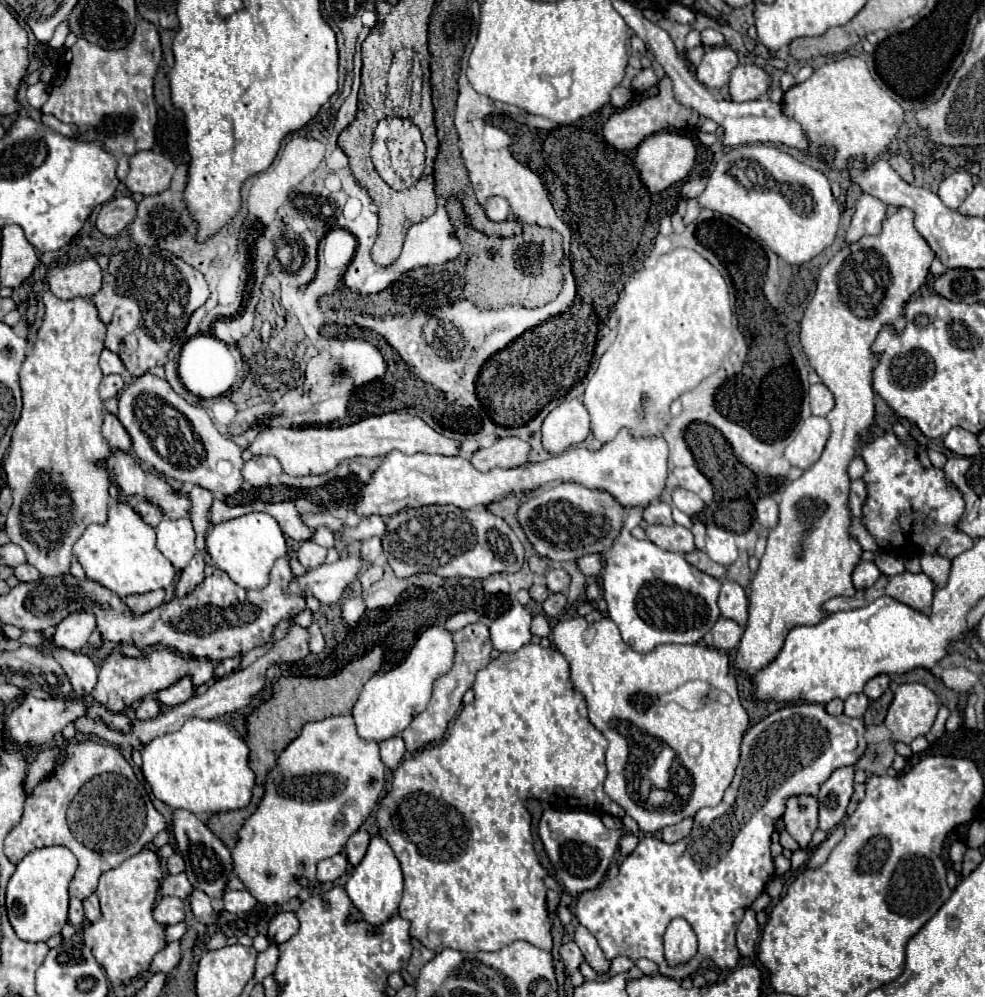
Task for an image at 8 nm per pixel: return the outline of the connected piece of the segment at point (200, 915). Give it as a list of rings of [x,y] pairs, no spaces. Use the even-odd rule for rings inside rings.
[[[194,890],[192,892],[192,900],[190,900],[190,906],[192,906],[192,912],[196,916],[196,920],[204,926],[210,926],[214,924],[214,910],[210,906],[210,898],[200,892],[200,890]]]

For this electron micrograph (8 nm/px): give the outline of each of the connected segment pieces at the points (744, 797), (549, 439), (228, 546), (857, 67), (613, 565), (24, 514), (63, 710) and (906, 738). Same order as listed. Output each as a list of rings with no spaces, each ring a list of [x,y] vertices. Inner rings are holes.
[[[788,704],[768,714],[744,734],[740,764],[722,802],[716,808],[702,808],[694,816],[692,834],[676,844],[648,844],[648,836],[642,838],[636,850],[620,864],[616,878],[606,878],[598,888],[578,896],[574,908],[576,920],[596,936],[608,960],[614,960],[616,956],[626,956],[630,960],[648,958],[658,964],[658,974],[674,980],[692,976],[704,958],[714,960],[714,964],[722,970],[736,968],[740,962],[740,952],[736,948],[736,928],[746,908],[774,876],[770,836],[776,822],[784,814],[784,802],[798,794],[818,796],[820,786],[836,768],[854,766],[866,750],[864,732],[864,720],[848,718],[844,714],[830,716],[822,704]],[[678,916],[682,916],[692,926],[698,938],[698,954],[688,964],[674,968],[664,960],[662,936],[666,926]]]
[[[564,400],[542,424],[542,444],[550,454],[560,454],[590,436],[590,416],[582,400]]]
[[[250,512],[240,518],[216,524],[206,540],[206,550],[212,556],[216,568],[224,570],[242,588],[264,588],[272,564],[286,554],[284,532],[278,522],[266,512]]]
[[[844,56],[816,68],[806,82],[792,86],[784,94],[782,110],[802,124],[814,148],[822,144],[838,148],[830,164],[836,170],[844,170],[850,156],[866,156],[866,160],[872,162],[888,150],[904,120],[902,106],[874,82],[866,62],[858,56]]]
[[[622,528],[612,546],[602,550],[600,554],[604,560],[600,578],[602,578],[602,594],[608,604],[608,618],[618,624],[624,642],[632,646],[636,652],[644,654],[656,648],[658,644],[666,642],[696,644],[720,618],[720,610],[716,604],[720,594],[720,580],[690,566],[680,552],[666,552],[656,544],[652,544],[648,538],[638,540],[628,532],[628,528]]]
[[[44,294],[46,306],[44,322],[38,330],[38,338],[32,356],[26,358],[20,370],[22,388],[22,414],[12,434],[8,458],[4,460],[4,472],[14,496],[14,504],[8,512],[6,534],[10,540],[26,552],[26,560],[38,568],[42,576],[66,574],[74,560],[72,546],[90,524],[104,524],[110,506],[110,472],[100,466],[112,454],[110,444],[102,438],[104,402],[98,396],[102,370],[98,366],[100,352],[104,350],[106,326],[98,318],[96,306],[88,298],[60,300],[54,294]]]
[[[26,696],[26,700],[6,718],[6,732],[10,742],[14,742],[18,748],[34,748],[50,742],[56,734],[64,730],[64,726],[84,714],[84,702],[82,700],[66,700],[66,698],[50,698],[40,700],[34,696]]]
[[[902,684],[894,692],[884,724],[892,732],[892,740],[910,744],[918,736],[926,736],[936,720],[938,696],[924,684]]]

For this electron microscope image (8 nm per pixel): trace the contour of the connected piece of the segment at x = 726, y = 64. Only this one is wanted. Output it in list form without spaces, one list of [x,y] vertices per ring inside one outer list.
[[[730,46],[706,48],[700,66],[696,68],[696,78],[710,90],[720,90],[730,80],[730,72],[738,66],[740,58]]]

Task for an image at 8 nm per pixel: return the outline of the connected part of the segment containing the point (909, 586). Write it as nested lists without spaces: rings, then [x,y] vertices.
[[[902,572],[896,576],[880,576],[876,584],[876,598],[884,594],[918,612],[928,614],[932,606],[934,582],[924,572],[920,574]]]

